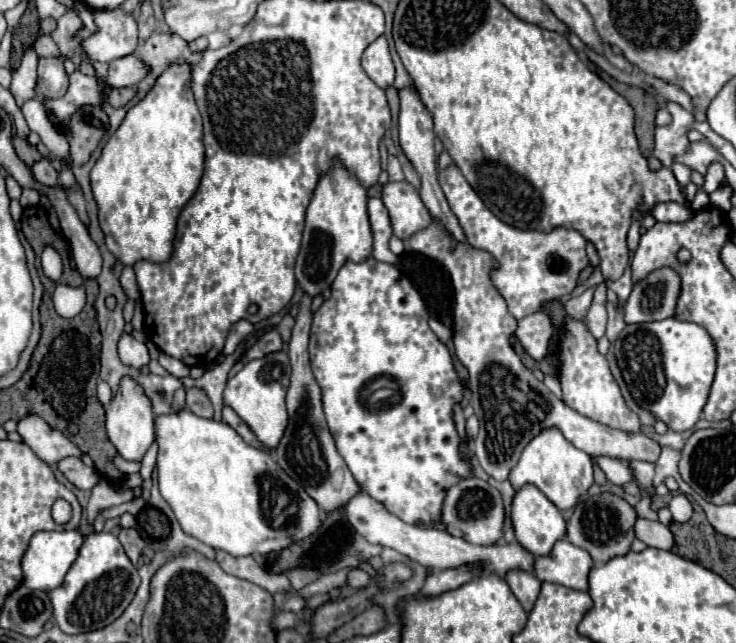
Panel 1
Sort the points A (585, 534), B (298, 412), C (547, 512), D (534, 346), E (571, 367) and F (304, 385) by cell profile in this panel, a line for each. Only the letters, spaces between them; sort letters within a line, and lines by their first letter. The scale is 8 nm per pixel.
A
B F
C
D
E

